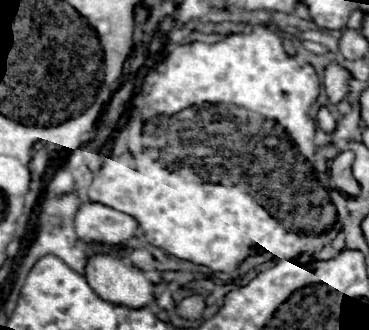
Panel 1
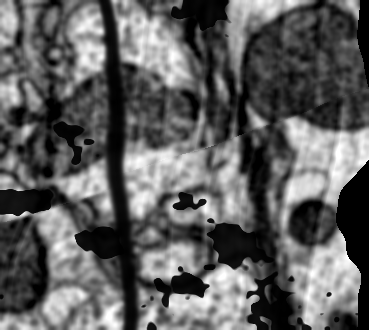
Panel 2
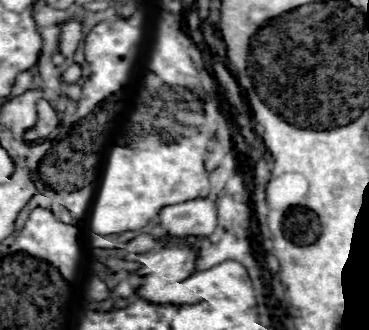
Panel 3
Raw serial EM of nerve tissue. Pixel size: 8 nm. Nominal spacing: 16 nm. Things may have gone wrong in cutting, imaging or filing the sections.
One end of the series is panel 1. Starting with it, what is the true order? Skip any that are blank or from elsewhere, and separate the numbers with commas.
1, 3, 2

